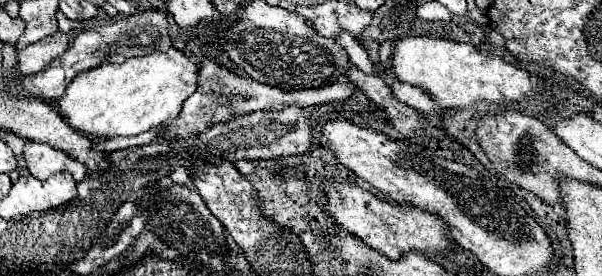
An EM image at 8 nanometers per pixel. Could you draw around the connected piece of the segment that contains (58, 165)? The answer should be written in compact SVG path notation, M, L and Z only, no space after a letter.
M28 142L24 146L24 158L28 172L32 172L34 178L48 178L52 172L70 172L76 182L82 182L86 176L86 166L80 162L70 162L64 152L54 150L46 144Z

